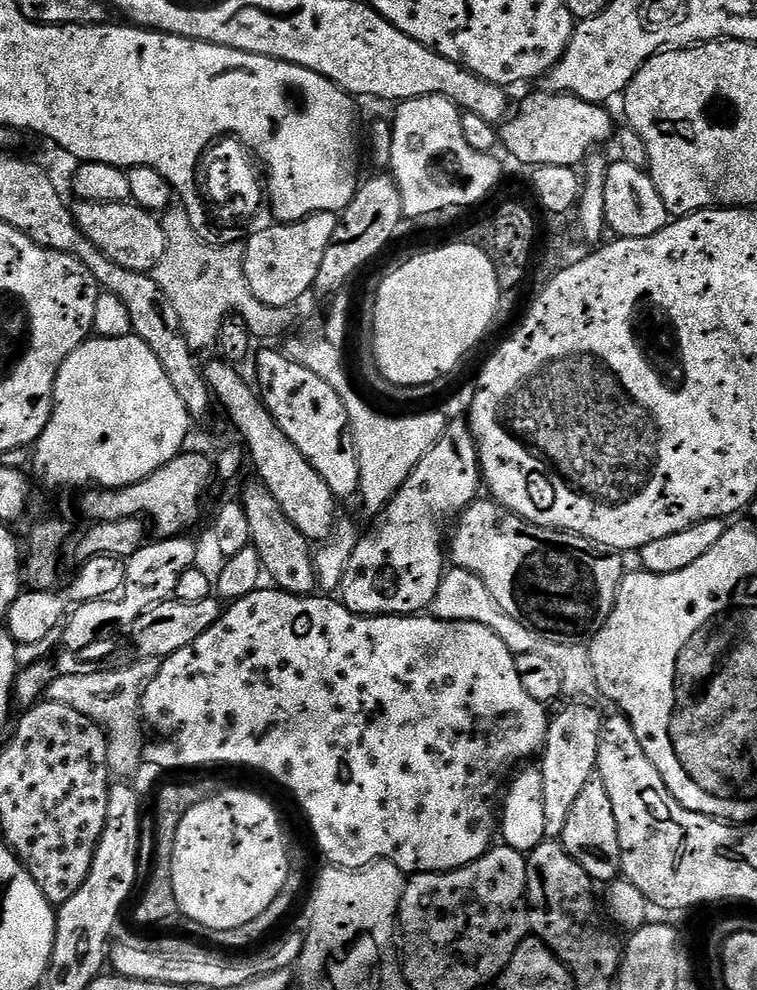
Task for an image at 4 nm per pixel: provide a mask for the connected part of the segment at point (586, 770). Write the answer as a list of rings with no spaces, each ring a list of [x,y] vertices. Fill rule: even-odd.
[[[572,702],[569,708],[551,717],[548,725],[548,737],[542,749],[544,761],[538,764],[542,774],[542,792],[546,805],[545,837],[563,837],[566,830],[566,818],[570,818],[570,810],[578,794],[586,782],[590,782],[596,775],[598,762],[598,746],[600,735],[604,729],[605,717],[588,702]]]

